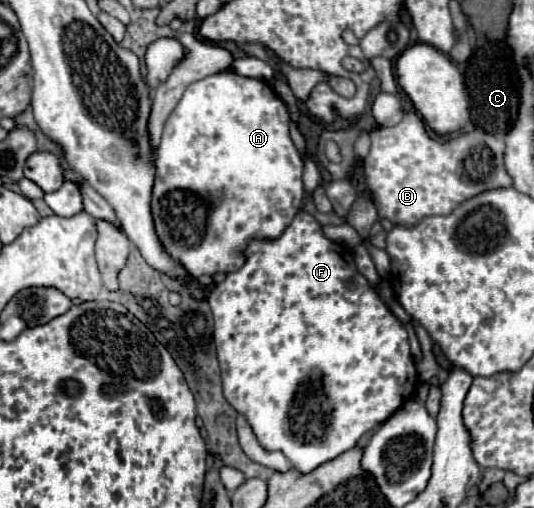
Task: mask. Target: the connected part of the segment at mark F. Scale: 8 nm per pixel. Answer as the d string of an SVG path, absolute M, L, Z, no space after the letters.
M298 212L292 220L292 224L284 230L284 234L276 240L252 240L246 248L246 264L228 274L226 280L210 290L208 304L214 314L214 342L216 342L216 354L222 370L222 384L224 384L224 396L226 400L246 416L250 422L258 442L262 444L264 450L274 452L280 450L292 464L302 474L308 474L316 470L320 464L334 460L342 452L350 450L352 446L358 444L358 440L372 430L376 424L388 420L414 392L414 386L418 382L416 378L416 368L412 362L410 354L410 344L408 344L408 332L402 326L402 322L388 310L388 306L380 300L380 296L374 292L370 282L358 272L354 264L352 250L346 246L332 242L324 236L322 226L308 214L308 212Z

